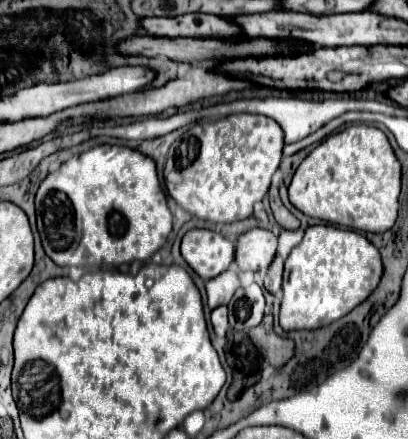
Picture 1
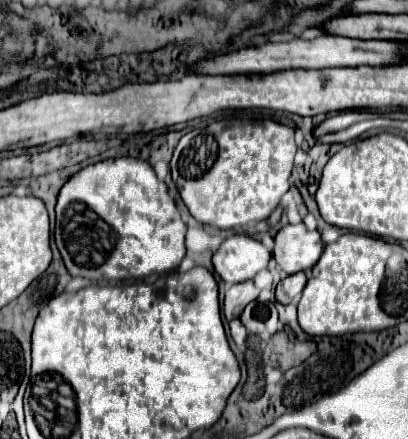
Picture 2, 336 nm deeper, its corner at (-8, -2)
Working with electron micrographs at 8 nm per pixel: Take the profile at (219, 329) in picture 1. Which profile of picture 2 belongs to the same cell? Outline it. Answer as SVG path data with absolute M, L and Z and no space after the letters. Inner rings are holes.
M232 319L232 321L230 321L230 335L232 335L232 341L234 341L240 349L244 349L244 341L246 341L248 331L246 331L246 327L242 325L240 319Z

